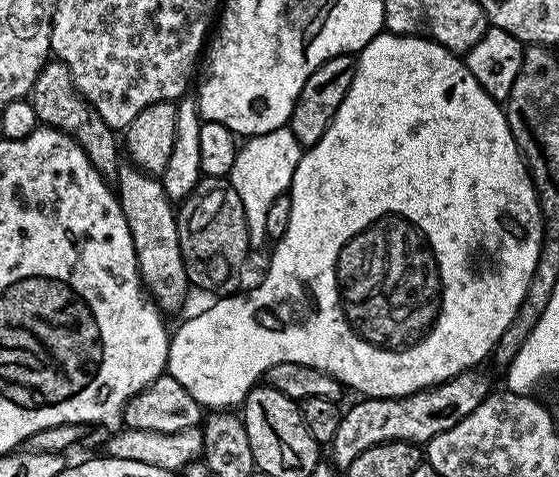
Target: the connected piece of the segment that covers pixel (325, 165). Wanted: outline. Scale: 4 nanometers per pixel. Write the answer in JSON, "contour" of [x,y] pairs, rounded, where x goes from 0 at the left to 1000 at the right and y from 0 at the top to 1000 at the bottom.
{"contour":[[[691,65],[676,69],[640,111],[635,130],[631,174],[624,182],[617,208],[610,208],[610,224],[603,224],[603,241],[596,241],[596,258],[589,258],[581,283],[574,283],[574,291],[567,302],[555,306],[544,319],[542,331],[531,342],[531,358],[521,377],[517,403],[521,407],[517,476],[510,484],[510,493],[490,507],[492,524],[485,530],[485,549],[478,556],[478,574],[472,577],[470,591],[444,623],[399,623],[394,631],[381,633],[372,648],[363,648],[351,665],[338,667],[315,698],[311,692],[304,700],[302,721],[299,725],[297,780],[309,795],[317,795],[317,803],[324,803],[324,811],[331,811],[331,820],[338,820],[338,828],[345,828],[345,836],[352,836],[352,845],[361,849],[365,860],[406,862],[415,853],[433,851],[438,811],[449,811],[458,805],[460,792],[453,784],[435,782],[435,730],[442,723],[442,706],[435,700],[435,690],[456,690],[456,765],[460,771],[469,774],[469,778],[478,778],[487,765],[510,761],[512,757],[522,757],[528,763],[546,763],[556,771],[576,774],[580,780],[590,782],[601,797],[612,801],[623,818],[626,813],[637,816],[642,828],[648,828],[651,834],[730,832],[755,816],[771,816],[778,807],[787,807],[792,799],[810,795],[819,782],[834,782],[848,776],[852,769],[862,767],[857,763],[869,748],[873,755],[884,742],[887,719],[896,711],[896,702],[903,702],[903,686],[911,686],[911,677],[918,677],[918,660],[925,660],[925,644],[932,644],[932,627],[939,627],[939,610],[946,602],[946,585],[953,585],[953,560],[961,560],[961,543],[964,541],[968,509],[971,507],[971,461],[968,459],[964,419],[957,407],[957,392],[950,382],[943,344],[937,342],[936,327],[928,323],[925,300],[911,275],[911,258],[907,256],[902,222],[894,214],[884,212],[864,189],[860,174],[853,174],[853,166],[846,166],[834,126],[826,117],[810,113],[796,99],[784,94],[778,86],[764,86],[758,78],[719,78],[708,69]]]}

